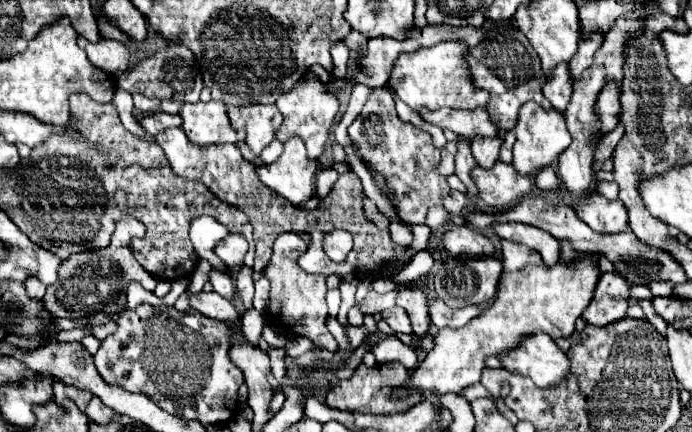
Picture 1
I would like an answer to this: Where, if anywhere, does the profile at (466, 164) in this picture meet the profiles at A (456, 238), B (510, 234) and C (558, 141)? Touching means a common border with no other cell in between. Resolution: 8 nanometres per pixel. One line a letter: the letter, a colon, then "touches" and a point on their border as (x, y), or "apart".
A: apart
B: apart
C: apart

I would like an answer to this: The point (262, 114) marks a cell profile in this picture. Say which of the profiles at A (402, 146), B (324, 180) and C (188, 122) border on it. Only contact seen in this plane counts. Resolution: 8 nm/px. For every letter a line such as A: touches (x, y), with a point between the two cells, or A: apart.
A: apart
B: apart
C: touches (229, 120)

